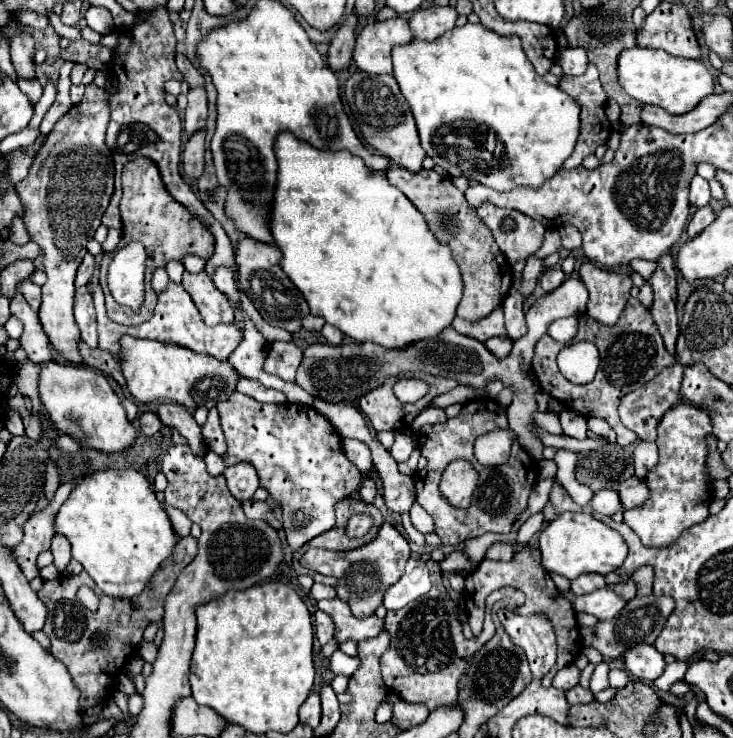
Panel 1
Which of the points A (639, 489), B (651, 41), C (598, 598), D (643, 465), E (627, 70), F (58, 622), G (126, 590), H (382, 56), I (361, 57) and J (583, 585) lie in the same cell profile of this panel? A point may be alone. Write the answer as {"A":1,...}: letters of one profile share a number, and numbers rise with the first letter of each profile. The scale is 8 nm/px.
{"A":1,"B":2,"C":3,"D":4,"E":5,"F":6,"G":7,"H":8,"I":8,"J":9}

